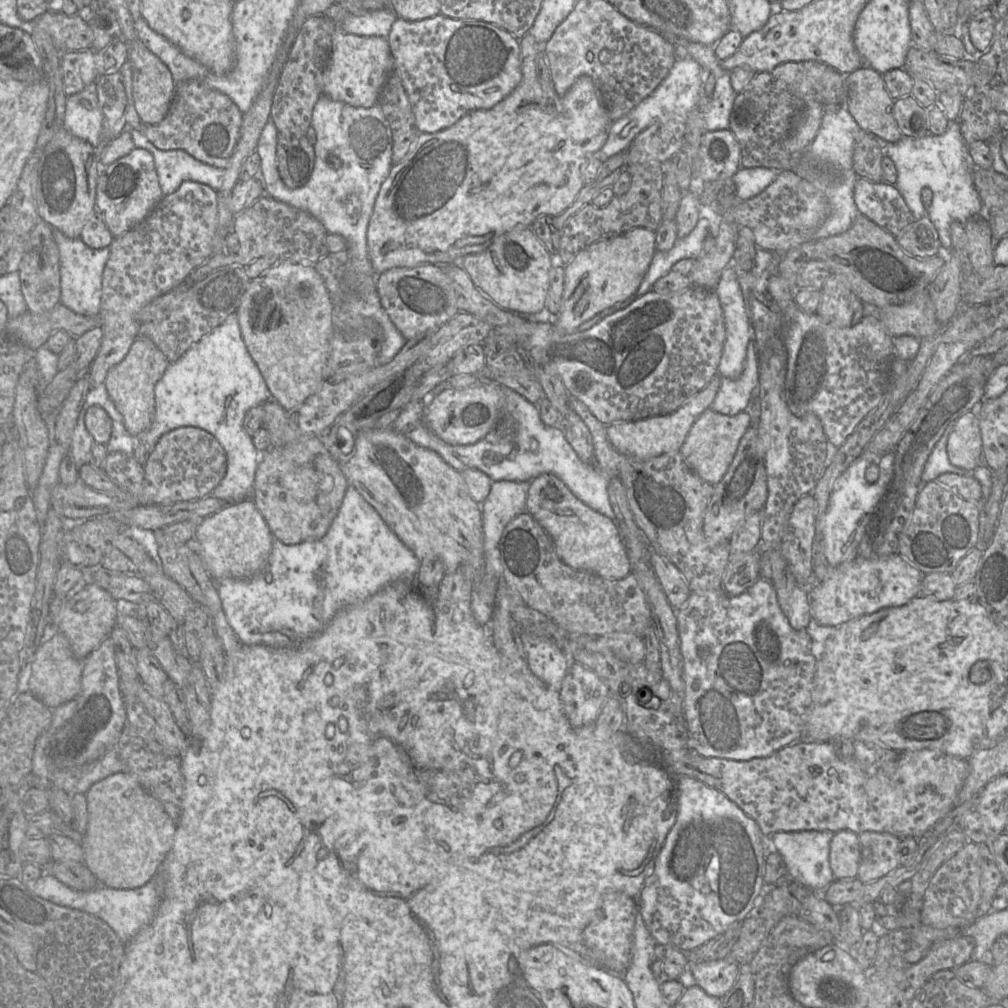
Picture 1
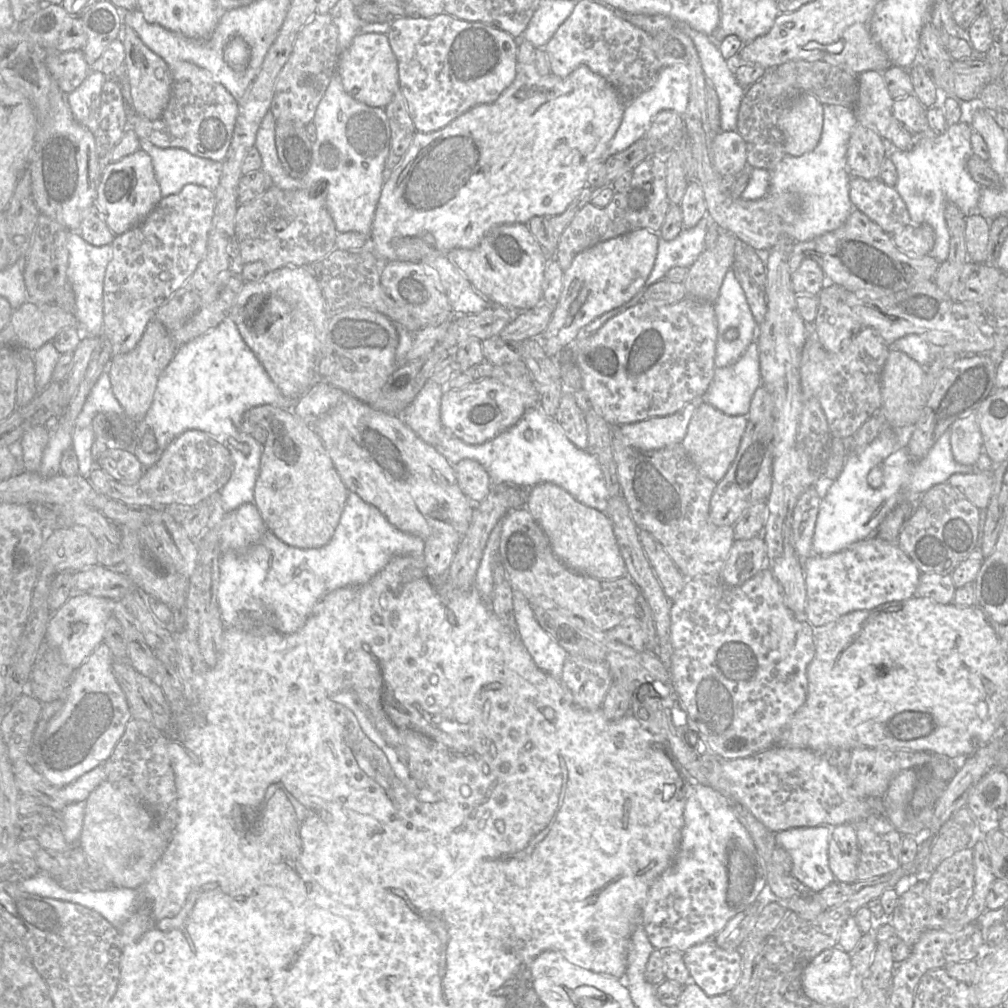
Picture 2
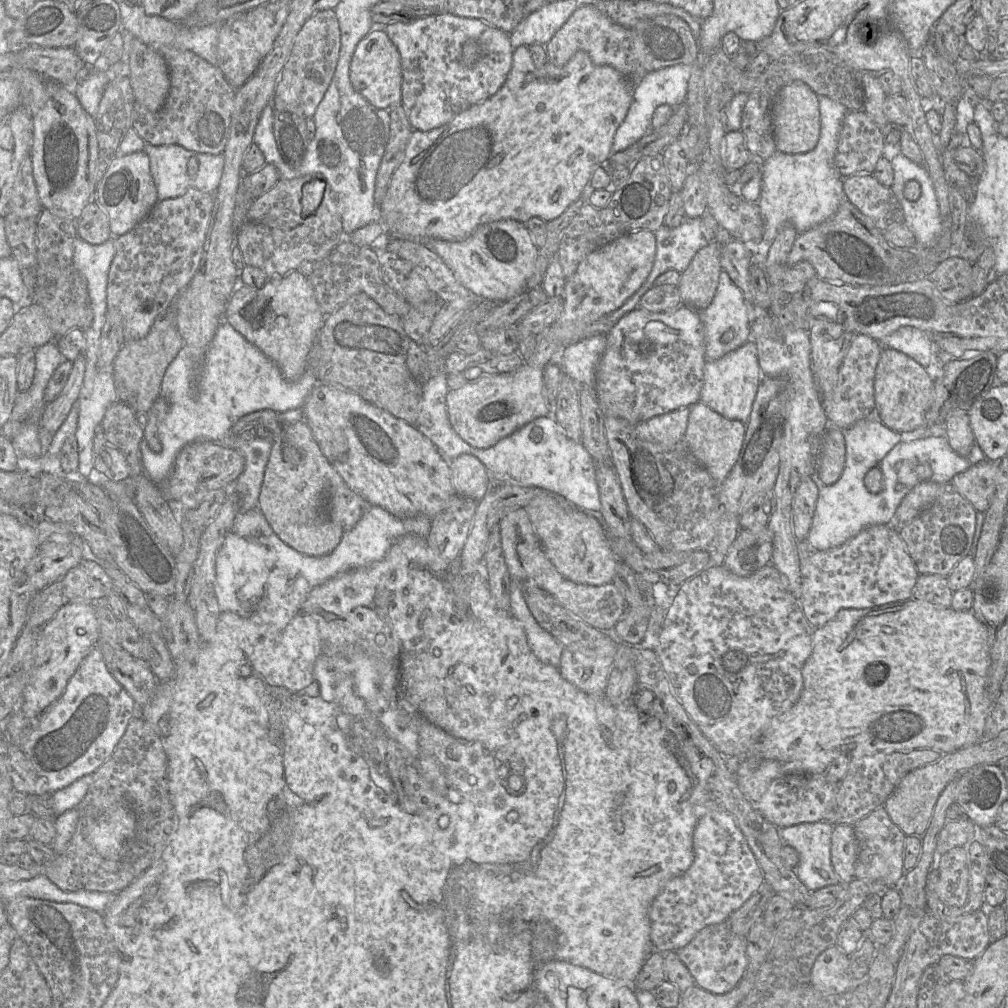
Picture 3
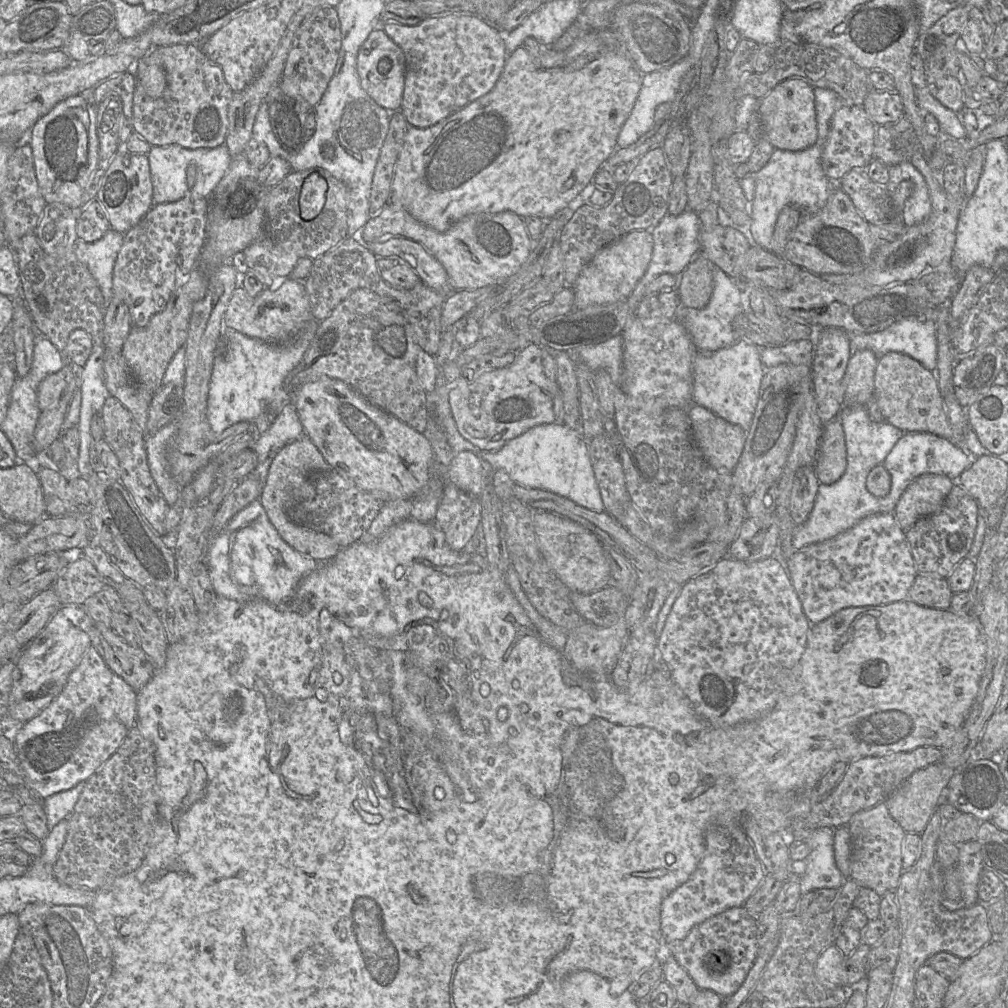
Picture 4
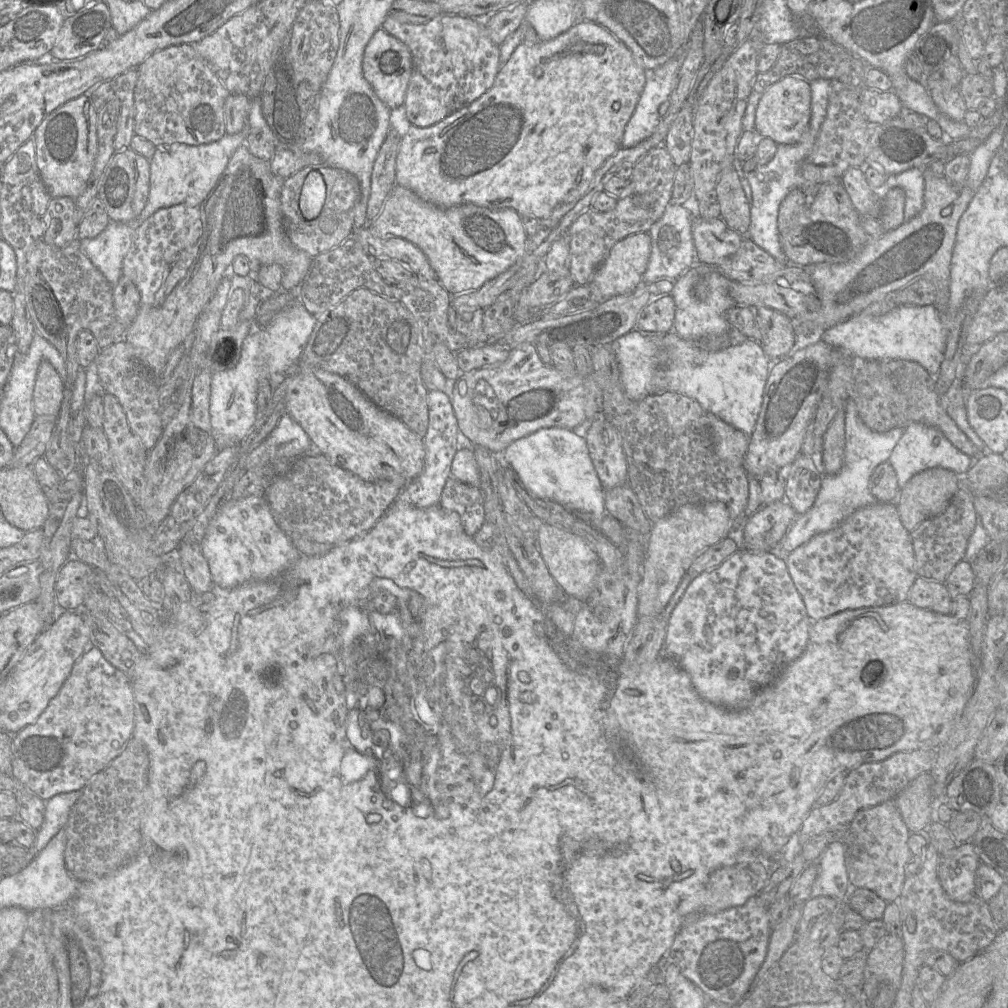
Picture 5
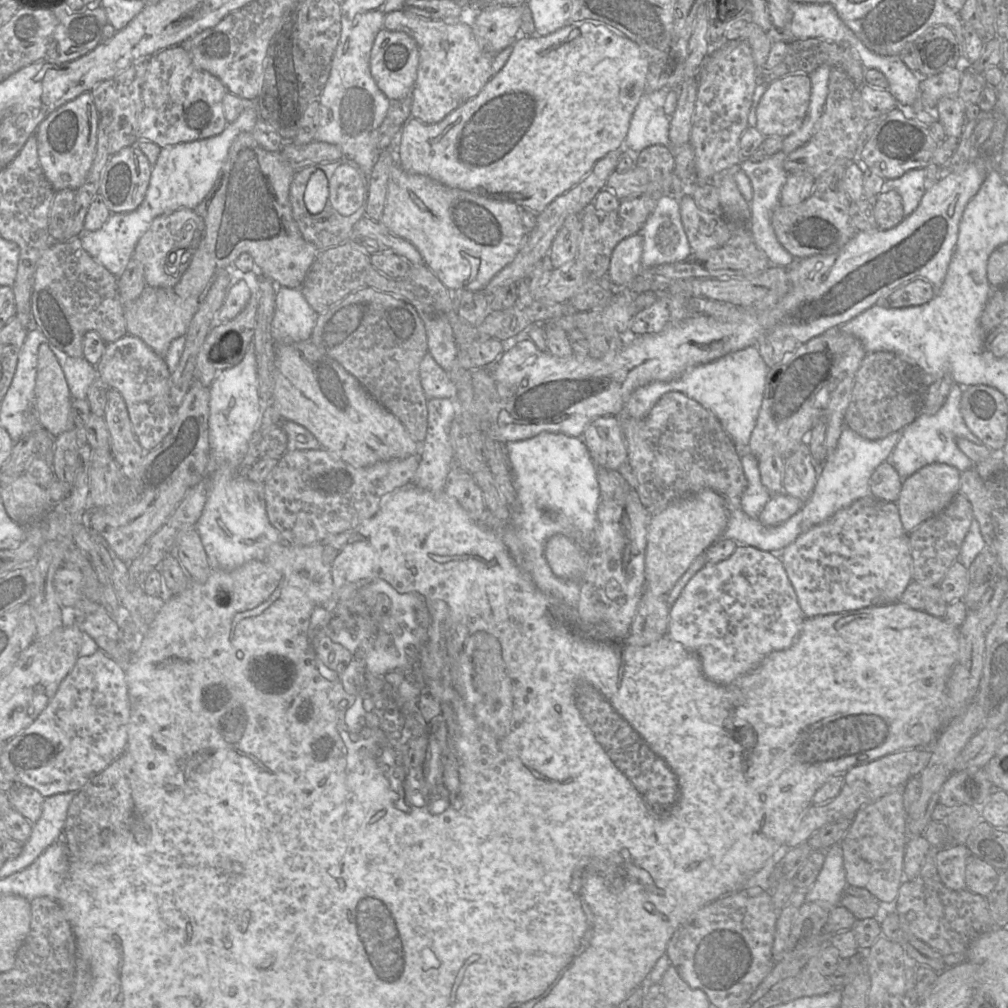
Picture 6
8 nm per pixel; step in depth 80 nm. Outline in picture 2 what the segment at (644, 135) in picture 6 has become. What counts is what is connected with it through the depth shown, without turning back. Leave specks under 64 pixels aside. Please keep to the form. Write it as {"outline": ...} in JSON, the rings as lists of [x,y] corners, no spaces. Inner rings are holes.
{"outline":[[[675,64],[662,68],[655,84],[638,96],[633,102],[626,105],[621,124],[609,143],[605,157],[622,152],[633,143],[642,139],[657,113],[670,110],[683,116],[688,107],[689,91],[690,77],[686,65]]]}

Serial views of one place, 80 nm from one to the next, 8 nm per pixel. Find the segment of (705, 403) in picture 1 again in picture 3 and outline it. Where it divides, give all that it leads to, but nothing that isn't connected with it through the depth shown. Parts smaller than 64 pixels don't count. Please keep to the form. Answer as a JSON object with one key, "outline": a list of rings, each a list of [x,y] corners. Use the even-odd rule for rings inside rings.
{"outline":[[[690,407],[680,408],[637,424],[635,433],[644,441],[673,445],[683,440],[689,415]]]}

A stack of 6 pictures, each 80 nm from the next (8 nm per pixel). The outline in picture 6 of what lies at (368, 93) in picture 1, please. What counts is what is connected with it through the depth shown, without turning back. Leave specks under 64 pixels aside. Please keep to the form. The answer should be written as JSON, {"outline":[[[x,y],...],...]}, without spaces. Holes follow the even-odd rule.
{"outline":[[[381,29],[371,49],[370,70],[378,88],[390,100],[396,101],[411,93],[419,66],[419,48],[416,40],[405,32]]]}

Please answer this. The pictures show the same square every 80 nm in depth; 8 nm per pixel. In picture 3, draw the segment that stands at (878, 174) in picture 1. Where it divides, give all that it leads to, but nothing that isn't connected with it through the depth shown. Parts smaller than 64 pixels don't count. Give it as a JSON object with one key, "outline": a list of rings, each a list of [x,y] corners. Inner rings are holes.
{"outline":[[[861,109],[849,111],[843,120],[835,167],[842,178],[856,174],[872,174],[881,157],[885,156],[884,132]]]}

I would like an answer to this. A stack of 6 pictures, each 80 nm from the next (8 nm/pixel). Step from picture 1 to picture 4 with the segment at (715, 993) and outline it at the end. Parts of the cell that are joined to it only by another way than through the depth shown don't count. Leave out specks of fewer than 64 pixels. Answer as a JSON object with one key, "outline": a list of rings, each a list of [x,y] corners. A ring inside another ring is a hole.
{"outline":[[[744,906],[730,908],[694,926],[684,939],[665,946],[665,952],[677,960],[699,989],[730,996],[740,988],[757,957],[757,918],[752,917]]]}

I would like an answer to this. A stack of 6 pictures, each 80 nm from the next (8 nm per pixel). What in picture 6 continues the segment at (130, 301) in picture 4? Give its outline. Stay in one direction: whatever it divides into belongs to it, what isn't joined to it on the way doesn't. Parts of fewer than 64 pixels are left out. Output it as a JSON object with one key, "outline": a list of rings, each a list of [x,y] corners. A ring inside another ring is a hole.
{"outline":[[[181,208],[156,217],[137,242],[133,258],[144,267],[147,286],[169,288],[178,283],[204,236],[204,224],[194,209]]]}

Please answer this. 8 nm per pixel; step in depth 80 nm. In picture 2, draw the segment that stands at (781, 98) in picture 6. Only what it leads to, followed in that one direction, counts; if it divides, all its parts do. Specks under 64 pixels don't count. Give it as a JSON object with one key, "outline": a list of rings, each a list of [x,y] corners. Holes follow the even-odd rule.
{"outline":[[[802,92],[782,109],[778,122],[786,155],[801,156],[819,143],[823,126],[823,105],[811,93]]]}

